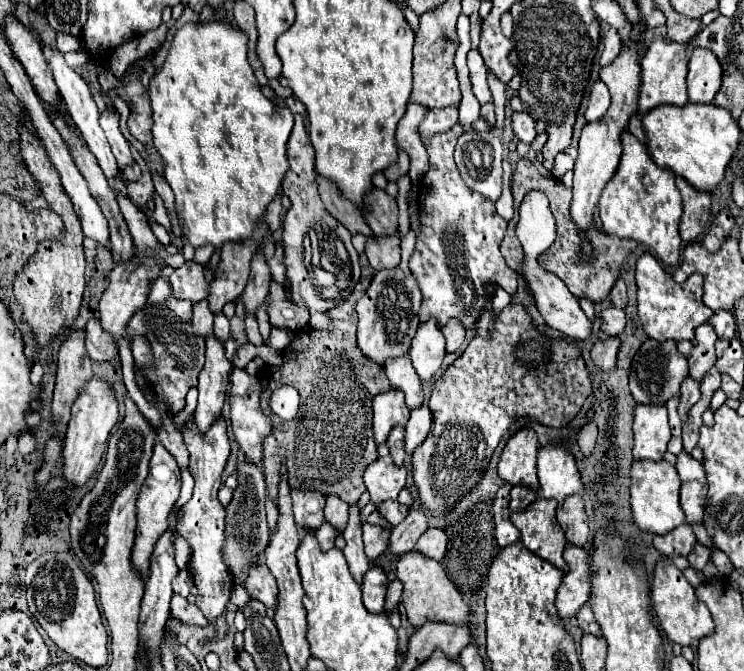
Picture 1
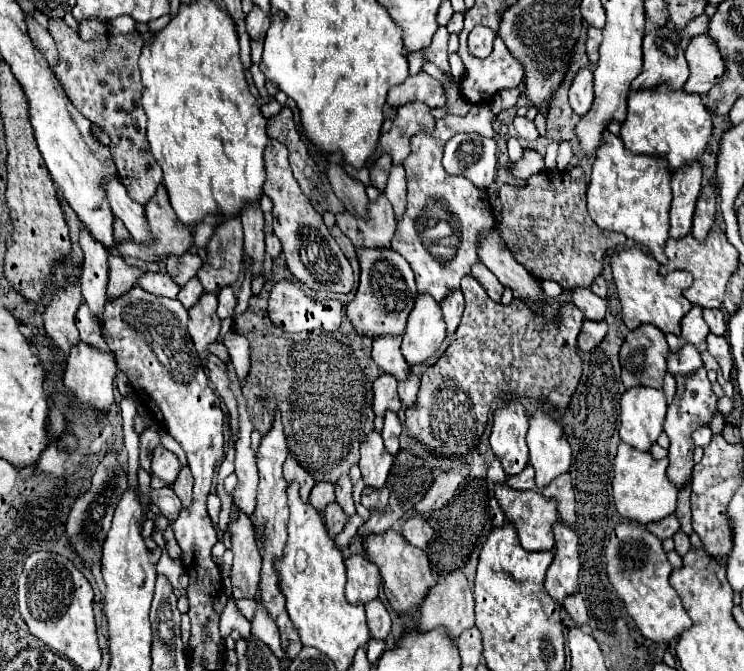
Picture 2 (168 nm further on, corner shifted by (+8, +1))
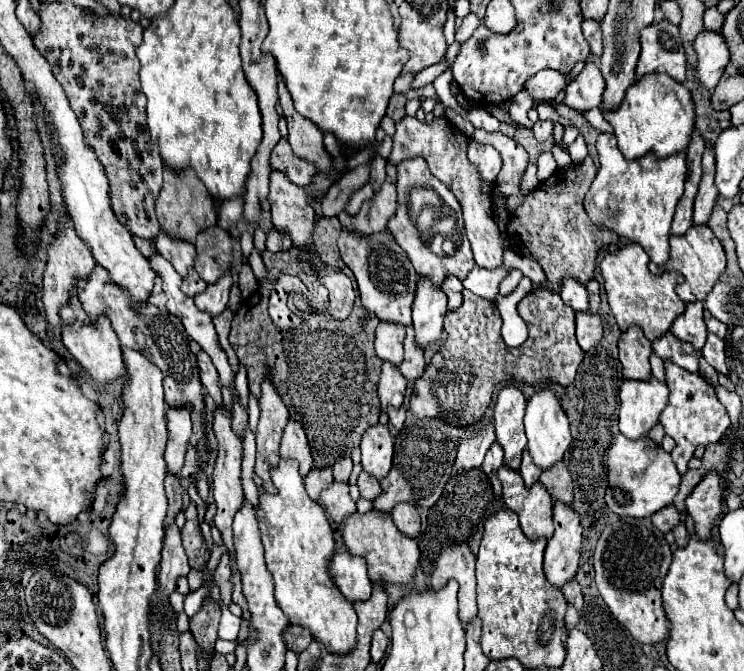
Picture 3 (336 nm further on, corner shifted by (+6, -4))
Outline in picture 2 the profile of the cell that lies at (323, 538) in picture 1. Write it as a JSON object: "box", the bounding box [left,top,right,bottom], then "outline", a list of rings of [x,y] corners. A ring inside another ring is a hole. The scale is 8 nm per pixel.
{"box":[323,501,347,537],"outline":[[[333,501],[333,503],[329,503],[329,505],[325,507],[323,519],[325,519],[325,527],[327,527],[329,535],[335,537],[337,533],[343,531],[343,525],[345,525],[345,521],[347,521],[347,515],[345,515],[345,511],[341,511],[341,505],[339,505],[337,501]]]}

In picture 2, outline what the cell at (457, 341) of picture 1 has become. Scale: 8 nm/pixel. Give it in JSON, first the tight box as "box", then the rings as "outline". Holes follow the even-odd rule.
{"box":[441,289,465,333],"outline":[[[455,289],[453,295],[449,295],[449,299],[445,299],[445,303],[441,303],[443,317],[447,323],[447,333],[453,333],[459,327],[463,307],[465,307],[465,299],[463,299],[463,293],[459,289]]]}

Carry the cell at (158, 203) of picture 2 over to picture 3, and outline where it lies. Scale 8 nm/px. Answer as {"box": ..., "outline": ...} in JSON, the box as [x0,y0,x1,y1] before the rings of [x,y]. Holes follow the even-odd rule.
{"box":[155,168,217,244],"outline":[[[165,168],[163,188],[161,188],[161,194],[157,198],[155,212],[157,212],[157,220],[161,224],[161,230],[165,234],[169,234],[175,240],[185,240],[185,242],[191,242],[191,244],[195,242],[197,234],[203,228],[217,224],[217,212],[215,212],[215,206],[213,206],[213,198],[209,196],[203,182],[189,170],[173,172],[171,168]]]}

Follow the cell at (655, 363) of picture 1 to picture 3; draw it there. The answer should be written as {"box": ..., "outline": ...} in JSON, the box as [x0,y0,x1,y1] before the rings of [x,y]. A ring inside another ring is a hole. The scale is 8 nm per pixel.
{"box":[619,326,653,380],"outline":[[[631,326],[619,338],[619,360],[623,366],[623,376],[627,380],[649,380],[651,364],[649,356],[653,354],[651,340],[643,334],[639,326]]]}

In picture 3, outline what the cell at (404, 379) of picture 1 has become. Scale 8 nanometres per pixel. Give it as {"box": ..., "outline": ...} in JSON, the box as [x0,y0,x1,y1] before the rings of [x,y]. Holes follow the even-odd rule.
{"box":[375,322,405,368],"outline":[[[381,322],[377,326],[377,336],[375,336],[377,356],[399,368],[403,362],[403,340],[405,340],[405,328]]]}

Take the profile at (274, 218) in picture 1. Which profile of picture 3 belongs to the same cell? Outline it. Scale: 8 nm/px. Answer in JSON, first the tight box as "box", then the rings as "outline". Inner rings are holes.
{"box":[195,226,233,284],"outline":[[[219,226],[203,230],[197,236],[195,248],[197,248],[195,270],[207,284],[215,284],[215,280],[219,280],[223,274],[231,270],[233,238],[227,230]]]}

